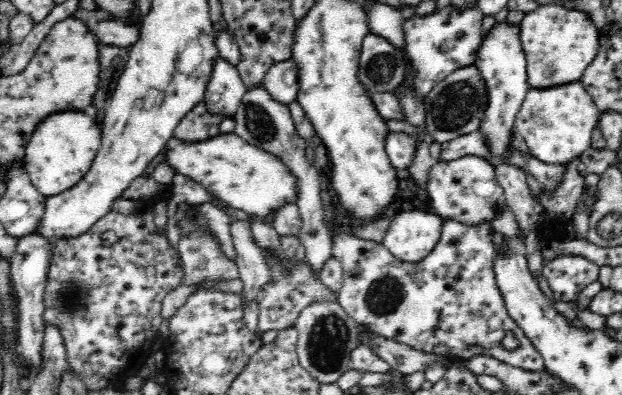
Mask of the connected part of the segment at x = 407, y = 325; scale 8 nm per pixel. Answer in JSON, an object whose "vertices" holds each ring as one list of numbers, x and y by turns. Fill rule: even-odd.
{"vertices":[[440,216,442,230,440,233,439,241,436,246,432,249,431,253,419,263,408,263,399,261,392,253,387,251,387,248,382,244,373,240,367,240,362,238,354,237,350,234,337,233,333,231,330,235,332,245,333,257,337,258,342,265,344,271,344,283,336,295,338,302,343,306,345,312,349,313,355,321,361,325,367,332,370,332,376,337,382,337,382,339,392,339,401,345,406,345,414,349,415,352,421,352,423,354,432,354,433,356,443,356,450,358,450,360,467,360,469,358,477,356,489,356,495,357,499,361,507,363,509,366,523,369,529,372,543,371,544,362,542,356,539,354,539,350,532,344,532,341,525,335,525,332,509,317,508,311,506,310,503,296,501,295,500,289,496,282,496,275,493,269,494,259,494,247,493,247,493,228,491,229,491,223,489,221,477,222,476,224,467,224,461,220,455,218,447,218],[507,333,513,333,513,335,519,341,519,345,515,349,505,349,503,347,503,339]]}

